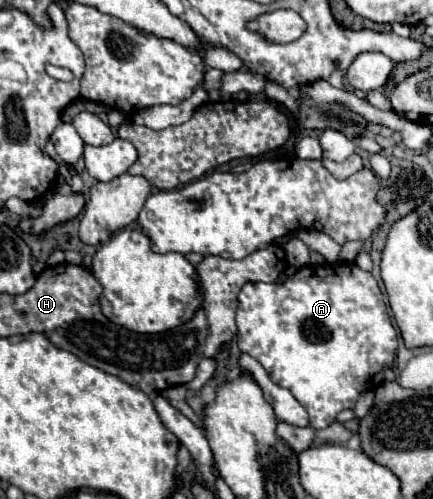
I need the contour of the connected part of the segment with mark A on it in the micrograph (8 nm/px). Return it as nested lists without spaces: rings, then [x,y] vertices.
[[[335,263],[335,265],[319,265],[319,267],[313,267],[313,265],[307,265],[303,269],[299,269],[293,277],[289,277],[285,283],[247,283],[243,285],[241,293],[239,293],[239,307],[237,307],[237,343],[239,343],[239,349],[243,353],[249,353],[253,359],[257,359],[265,371],[269,373],[269,377],[281,385],[281,387],[287,387],[295,399],[305,407],[305,411],[309,413],[309,425],[313,429],[323,429],[327,425],[331,425],[337,417],[339,411],[343,409],[353,409],[355,403],[357,403],[357,397],[361,391],[365,389],[375,389],[383,383],[383,371],[387,367],[393,365],[393,359],[395,359],[395,351],[397,351],[397,331],[395,327],[391,325],[391,319],[387,315],[387,307],[385,307],[385,301],[383,301],[383,295],[381,295],[381,289],[375,281],[375,277],[363,269],[359,269],[355,263]]]

